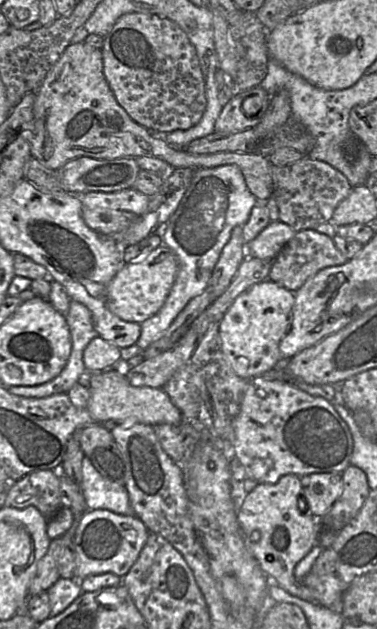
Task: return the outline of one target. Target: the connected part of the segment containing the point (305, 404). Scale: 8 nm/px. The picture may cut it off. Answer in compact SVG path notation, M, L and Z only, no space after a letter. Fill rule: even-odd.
M262 376L249 380L240 411L233 421L232 458L242 467L243 478L257 483L274 484L286 474L295 474L298 477L312 473L341 474L350 465L352 434L332 402L312 396L286 381L268 380Z

